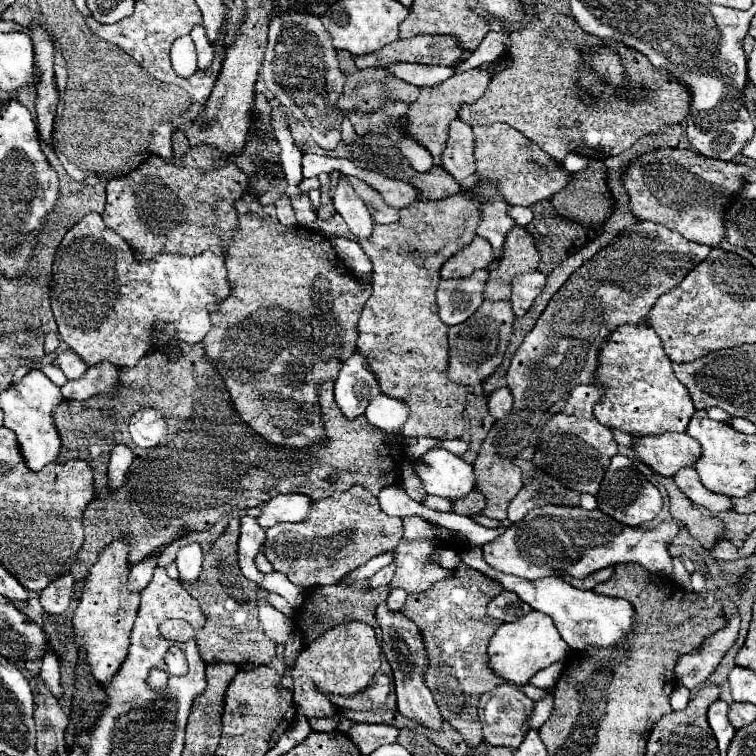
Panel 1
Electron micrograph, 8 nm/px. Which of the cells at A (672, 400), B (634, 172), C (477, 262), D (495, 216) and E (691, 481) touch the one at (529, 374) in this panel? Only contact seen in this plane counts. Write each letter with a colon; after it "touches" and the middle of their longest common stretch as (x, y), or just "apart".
A: touches (606, 339)
B: touches (676, 232)
C: apart
D: apart
E: apart

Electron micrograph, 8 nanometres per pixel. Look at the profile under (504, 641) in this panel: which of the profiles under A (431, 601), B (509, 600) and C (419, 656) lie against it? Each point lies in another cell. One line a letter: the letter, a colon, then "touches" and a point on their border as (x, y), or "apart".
A: touches (488, 655)
B: touches (516, 618)
C: apart

